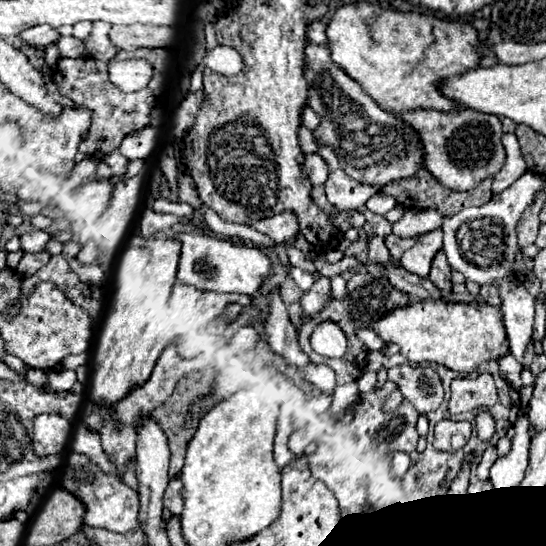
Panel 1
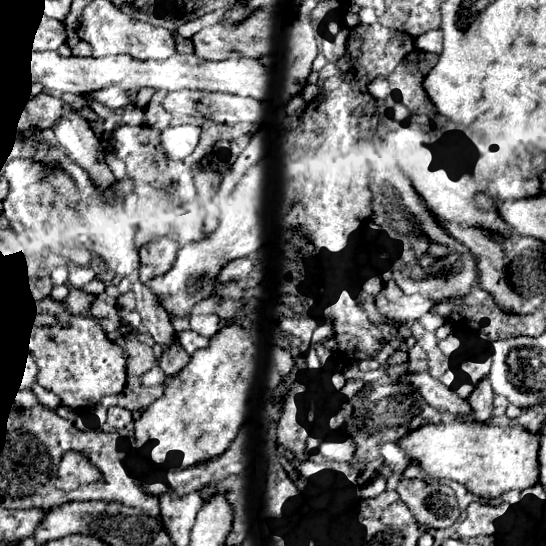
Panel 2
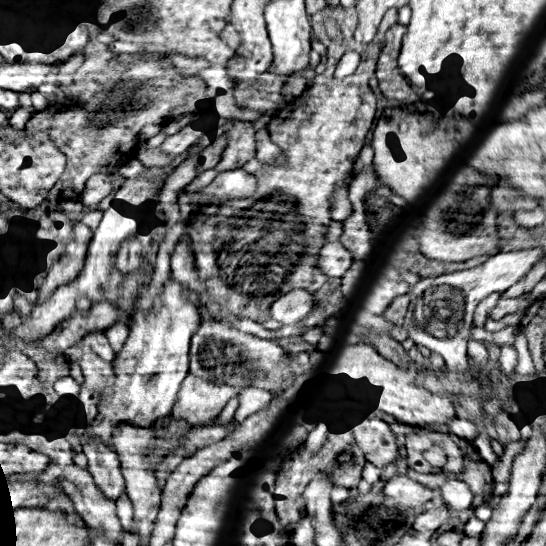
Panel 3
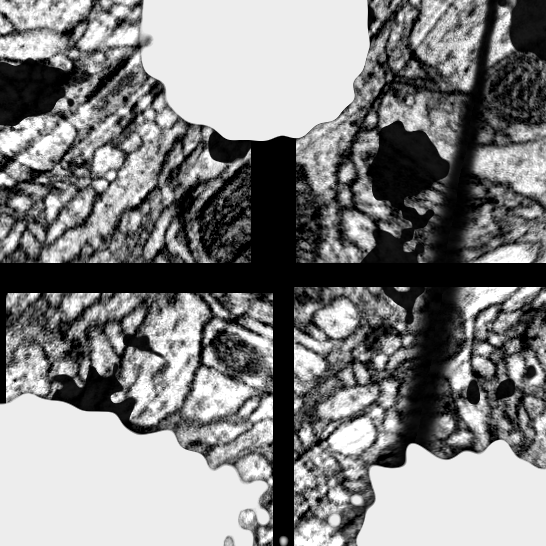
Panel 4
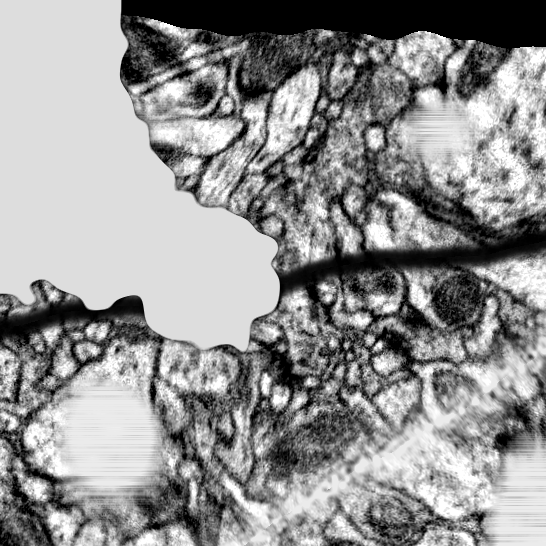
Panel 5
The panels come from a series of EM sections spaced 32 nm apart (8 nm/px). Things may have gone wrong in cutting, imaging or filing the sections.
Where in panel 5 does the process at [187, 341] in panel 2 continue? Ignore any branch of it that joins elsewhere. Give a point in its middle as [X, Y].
[85, 351]

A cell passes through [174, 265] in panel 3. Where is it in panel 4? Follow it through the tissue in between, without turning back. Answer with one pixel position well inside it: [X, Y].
[176, 242]

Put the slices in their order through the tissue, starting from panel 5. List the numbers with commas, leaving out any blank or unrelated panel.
5, 2, 1, 4, 3

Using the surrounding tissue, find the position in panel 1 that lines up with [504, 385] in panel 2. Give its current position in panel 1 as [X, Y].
[459, 260]

